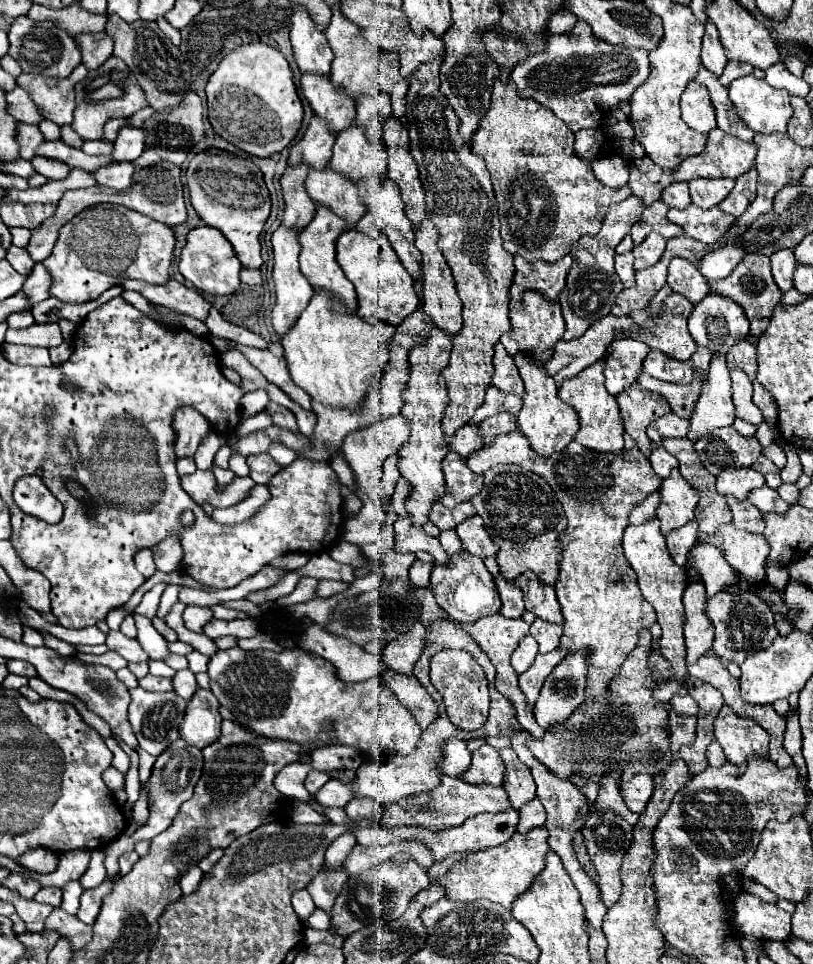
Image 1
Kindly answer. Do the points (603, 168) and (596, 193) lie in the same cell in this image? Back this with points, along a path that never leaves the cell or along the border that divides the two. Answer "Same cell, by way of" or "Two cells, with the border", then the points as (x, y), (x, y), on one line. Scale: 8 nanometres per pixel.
Two cells, with the border (591, 162), (591, 167), (593, 169), (595, 177), (601, 183), (604, 183), (607, 187), (617, 188), (623, 187), (623, 185), (627, 184)

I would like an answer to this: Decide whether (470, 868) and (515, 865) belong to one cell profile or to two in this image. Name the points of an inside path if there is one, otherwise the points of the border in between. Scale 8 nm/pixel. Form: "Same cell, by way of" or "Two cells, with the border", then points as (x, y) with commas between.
Same cell, by way of (493, 865)

